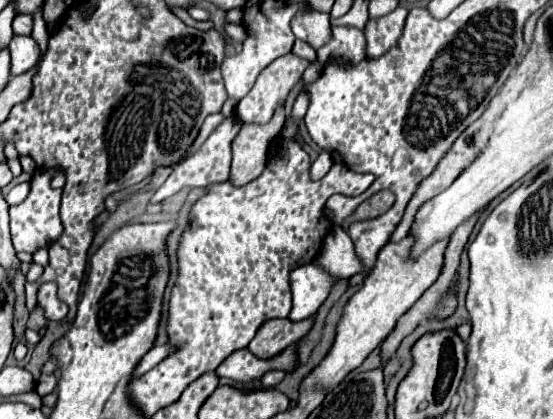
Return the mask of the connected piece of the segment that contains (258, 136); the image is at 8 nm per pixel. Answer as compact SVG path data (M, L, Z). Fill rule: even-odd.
M284 109L276 111L276 117L268 125L243 124L232 143L232 162L229 179L236 187L256 179L268 157L270 141L280 133L284 125Z

